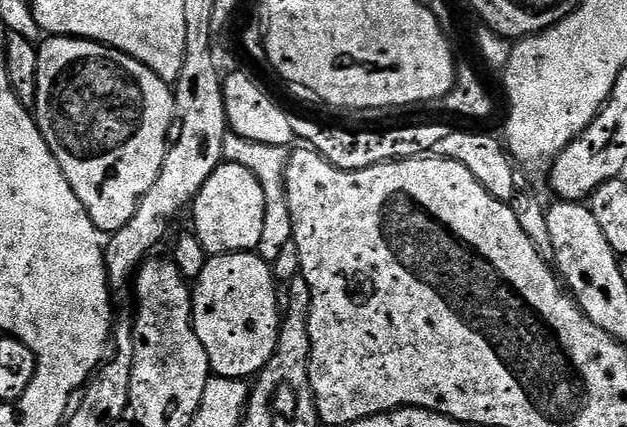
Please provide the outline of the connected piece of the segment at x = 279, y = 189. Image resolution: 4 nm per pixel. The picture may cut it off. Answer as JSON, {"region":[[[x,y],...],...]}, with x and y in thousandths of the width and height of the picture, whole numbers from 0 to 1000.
{"region":[[[373,319],[359,333],[357,370],[394,391],[413,419],[421,438],[426,466],[426,513],[421,515],[419,560],[410,585],[411,600],[437,618],[453,588],[455,578],[467,564],[467,506],[463,499],[459,452],[456,447],[456,396],[461,391],[463,351],[456,342],[407,335],[388,321]]]}

